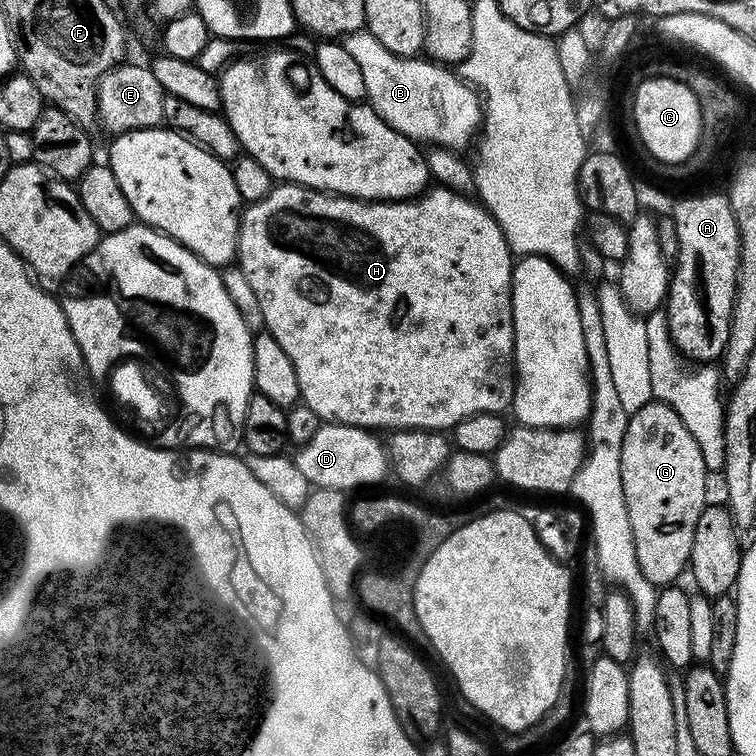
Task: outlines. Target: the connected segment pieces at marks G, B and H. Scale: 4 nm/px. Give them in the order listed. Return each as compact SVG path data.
M653 402L629 415L625 441L622 442L621 476L622 494L630 514L630 530L634 534L634 550L642 574L657 586L668 586L679 581L676 579L683 572L685 575L690 564L694 526L698 526L698 518L709 499L710 473L702 458L702 450L698 450L698 442L694 442L694 434L686 430L679 412L671 403Z
M367 30L351 32L343 37L342 43L362 70L367 103L403 136L424 146L464 150L462 148L471 142L472 135L474 140L481 131L481 93L451 67L428 58L395 56Z
M287 182L277 183L261 200L249 203L243 209L240 218L240 233L236 243L236 255L238 267L242 274L250 282L254 289L254 295L262 306L262 318L267 335L272 336L286 350L290 362L294 362L294 374L298 374L298 390L303 407L314 410L321 422L329 424L345 424L355 428L388 428L387 430L407 430L410 428L423 428L425 430L452 430L458 422L462 422L471 416L477 416L483 412L503 413L512 403L514 395L514 353L516 350L516 339L514 338L514 326L512 325L512 270L514 267L514 253L509 248L500 223L493 218L491 212L484 207L483 203L477 202L473 197L463 196L449 188L432 186L423 194L410 200L393 200L391 202L369 202L366 200L354 200L350 196L334 196L331 192L319 192L316 188L303 188L300 184Z

